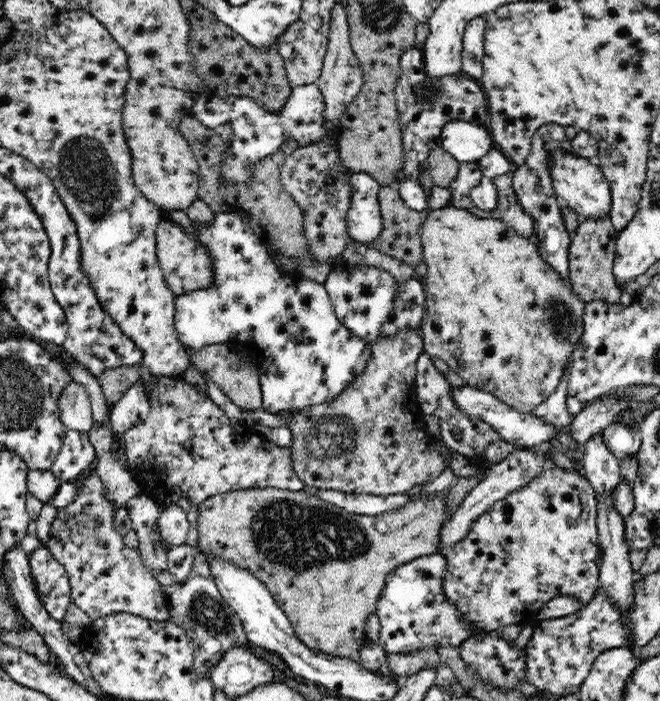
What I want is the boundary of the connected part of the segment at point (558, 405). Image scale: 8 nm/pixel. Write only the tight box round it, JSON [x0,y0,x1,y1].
[531,357,579,450]

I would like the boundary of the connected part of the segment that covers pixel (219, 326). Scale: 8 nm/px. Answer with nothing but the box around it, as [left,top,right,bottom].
[165,210,371,414]

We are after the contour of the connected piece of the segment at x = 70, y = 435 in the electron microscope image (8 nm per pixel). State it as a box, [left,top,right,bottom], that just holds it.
[51,429,96,483]

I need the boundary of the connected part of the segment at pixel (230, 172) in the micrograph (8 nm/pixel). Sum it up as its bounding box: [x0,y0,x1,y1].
[192,83,330,183]

